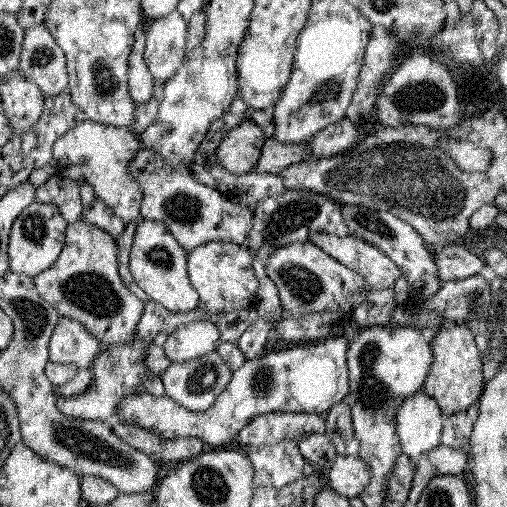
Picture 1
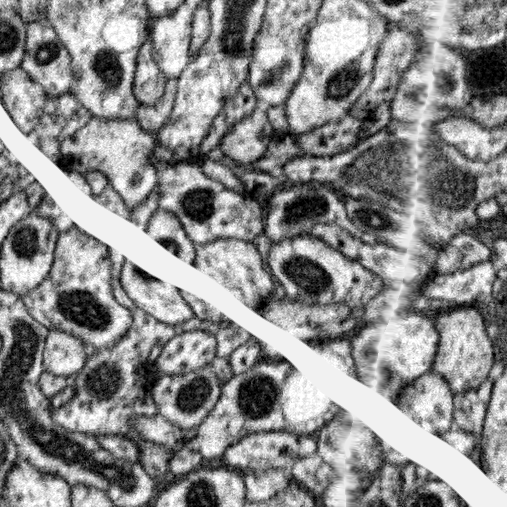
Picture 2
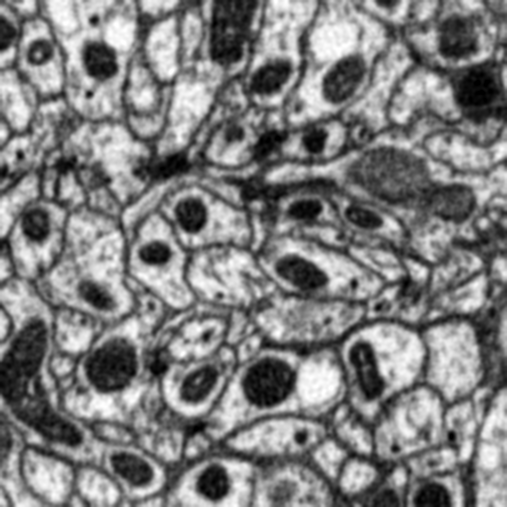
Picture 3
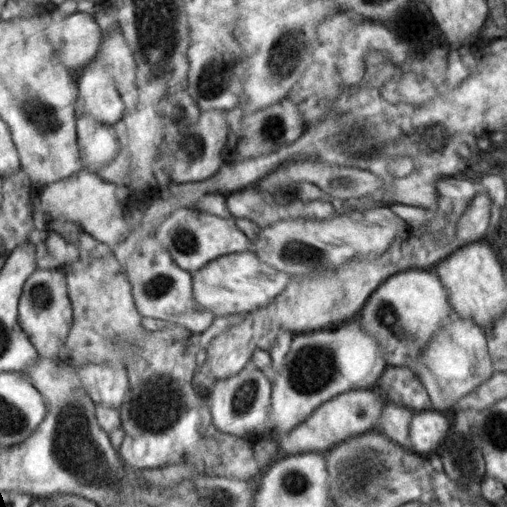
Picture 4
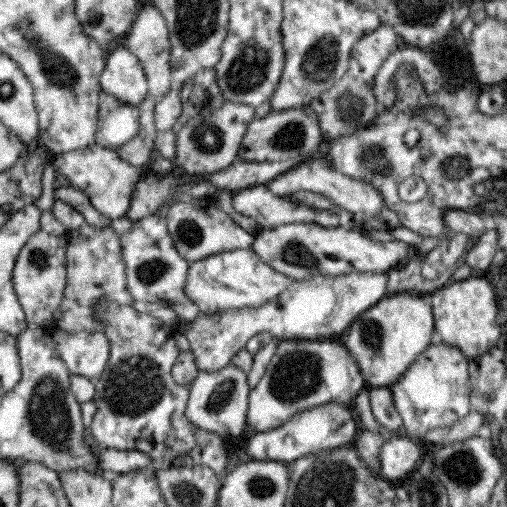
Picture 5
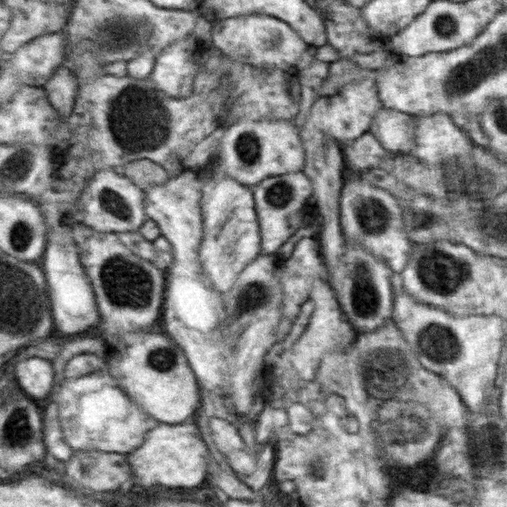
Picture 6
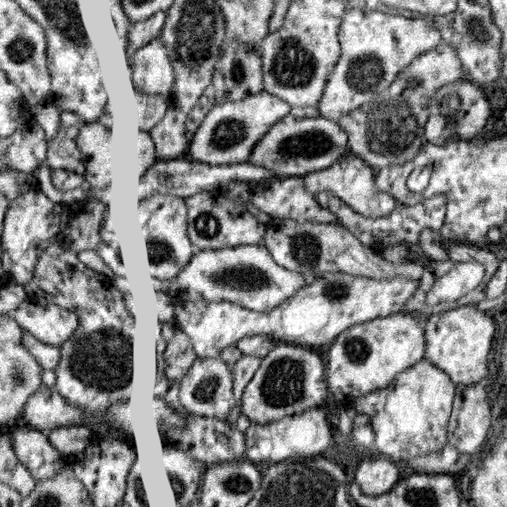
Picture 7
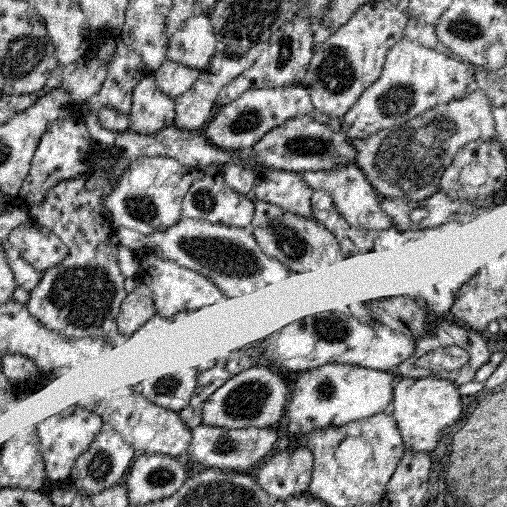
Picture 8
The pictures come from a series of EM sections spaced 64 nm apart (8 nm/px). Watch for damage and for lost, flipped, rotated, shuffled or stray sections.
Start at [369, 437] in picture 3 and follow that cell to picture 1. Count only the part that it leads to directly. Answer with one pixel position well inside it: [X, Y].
[340, 430]

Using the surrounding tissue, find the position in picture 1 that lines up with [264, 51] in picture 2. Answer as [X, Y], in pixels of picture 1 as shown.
[257, 55]

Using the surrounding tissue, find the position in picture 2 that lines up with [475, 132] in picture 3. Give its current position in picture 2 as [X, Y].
[484, 117]

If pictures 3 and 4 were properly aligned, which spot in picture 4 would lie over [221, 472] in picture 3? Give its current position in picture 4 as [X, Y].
[295, 471]

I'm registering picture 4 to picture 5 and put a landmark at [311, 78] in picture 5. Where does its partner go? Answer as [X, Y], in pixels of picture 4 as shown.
[281, 71]

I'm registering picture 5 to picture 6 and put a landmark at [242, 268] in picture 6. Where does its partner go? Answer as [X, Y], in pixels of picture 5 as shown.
[269, 264]

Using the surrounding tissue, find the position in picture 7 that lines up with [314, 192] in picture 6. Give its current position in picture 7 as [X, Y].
[205, 189]

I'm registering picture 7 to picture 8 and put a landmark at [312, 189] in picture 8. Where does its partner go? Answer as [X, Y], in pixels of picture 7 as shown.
[318, 188]

